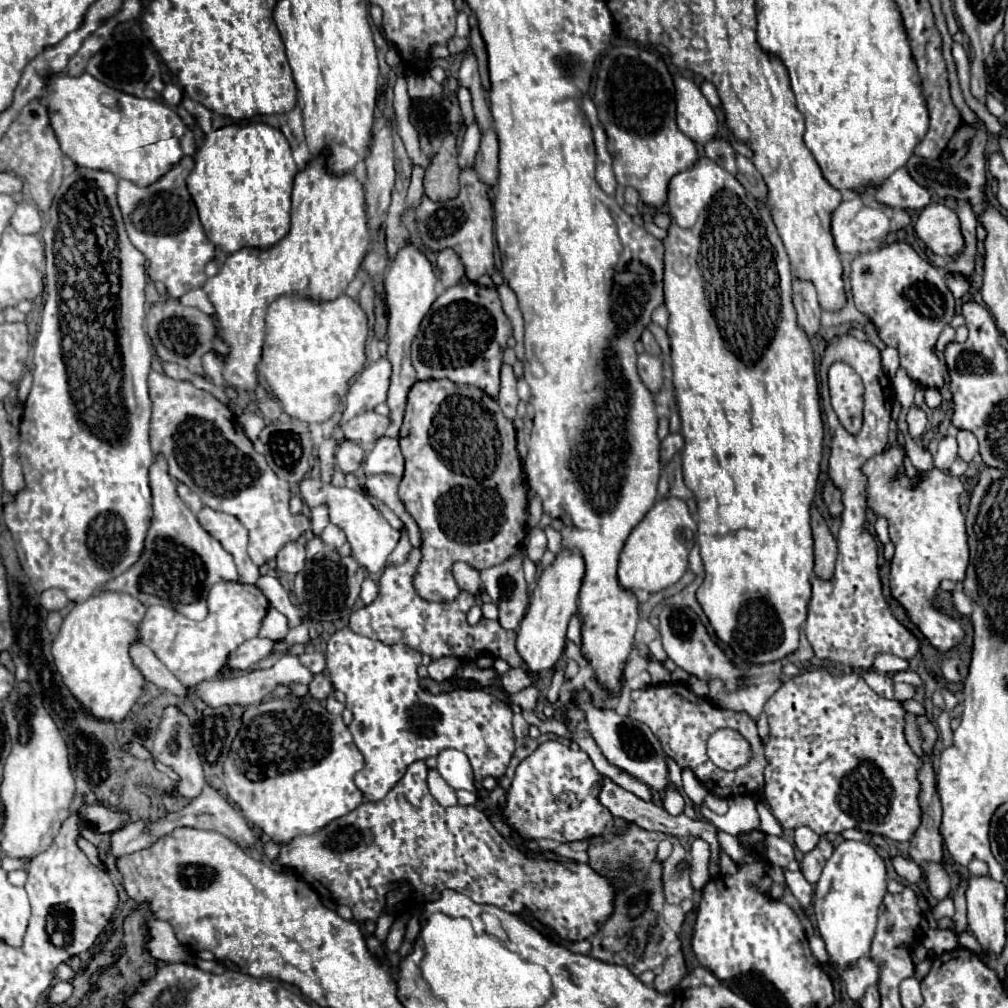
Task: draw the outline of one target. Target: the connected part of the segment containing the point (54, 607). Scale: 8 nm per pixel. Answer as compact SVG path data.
M47 589L41 593L41 605L47 611L61 611L69 605L69 599L65 597L65 593L61 589Z

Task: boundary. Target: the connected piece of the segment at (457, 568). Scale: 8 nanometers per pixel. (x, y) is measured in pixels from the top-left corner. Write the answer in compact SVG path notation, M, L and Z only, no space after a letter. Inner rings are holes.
M455 563L453 565L453 575L455 575L455 581L461 589L467 589L469 593L477 593L479 587L481 587L481 581L479 581L479 571L473 569L471 565L467 563Z

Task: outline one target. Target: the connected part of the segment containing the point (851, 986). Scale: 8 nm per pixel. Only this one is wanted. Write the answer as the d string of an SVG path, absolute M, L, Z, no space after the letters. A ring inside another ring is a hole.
M865 955L861 957L857 963L853 963L853 967L847 967L841 971L841 977L847 985L847 993L853 1001L859 1001L865 993L865 989L869 985L875 985L879 979L879 971L877 965Z

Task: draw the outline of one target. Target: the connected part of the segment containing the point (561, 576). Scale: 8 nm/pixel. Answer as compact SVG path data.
M561 551L555 561L543 569L537 587L531 593L531 601L527 605L525 617L517 629L517 651L527 665L529 673L549 671L563 653L565 633L571 615L577 611L577 593L581 587L581 579L585 575L583 557L577 551Z

